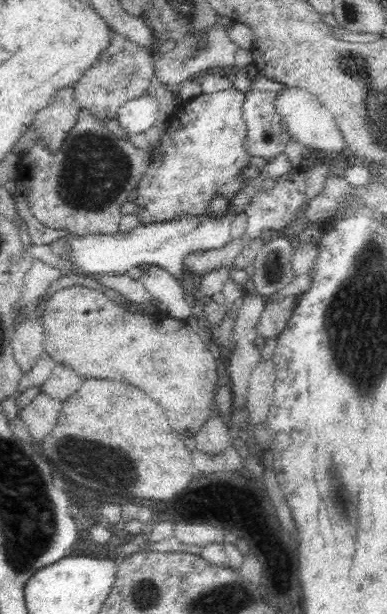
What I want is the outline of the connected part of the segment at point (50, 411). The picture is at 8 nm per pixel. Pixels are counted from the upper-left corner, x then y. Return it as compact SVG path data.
M40 392L29 405L19 410L19 415L34 440L43 441L55 428L62 408L63 401L55 400L47 393Z

